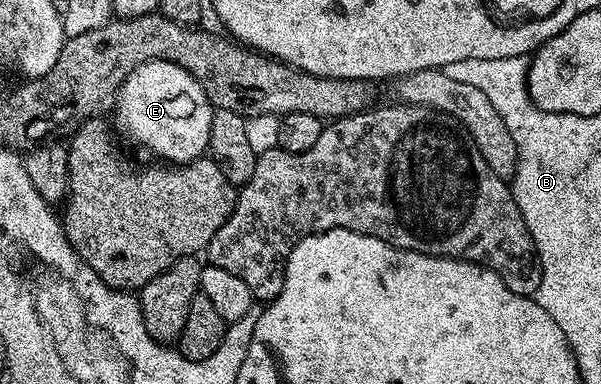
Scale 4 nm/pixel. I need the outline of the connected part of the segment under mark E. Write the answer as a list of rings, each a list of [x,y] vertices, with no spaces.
[[[148,61],[148,73],[135,69],[124,81],[114,98],[116,105],[115,128],[125,133],[136,145],[149,149],[153,158],[164,163],[187,165],[197,157],[205,156],[210,131],[208,123],[212,104],[200,89],[188,89],[188,73],[172,73],[174,63]]]

